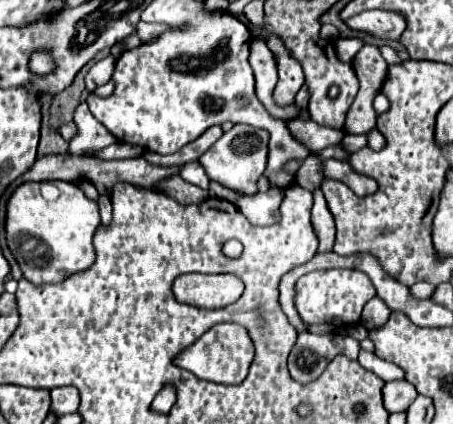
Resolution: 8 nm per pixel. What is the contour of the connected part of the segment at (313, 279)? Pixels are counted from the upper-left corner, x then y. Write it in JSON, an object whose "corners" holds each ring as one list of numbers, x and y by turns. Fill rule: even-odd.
{"corners":[[353,269,311,271,303,275,295,285,295,309,299,311,305,323,327,323,329,319,336,318,343,324,353,325,361,319,361,311,373,295,375,287,363,271,353,271],[327,315,331,317,327,319]]}

